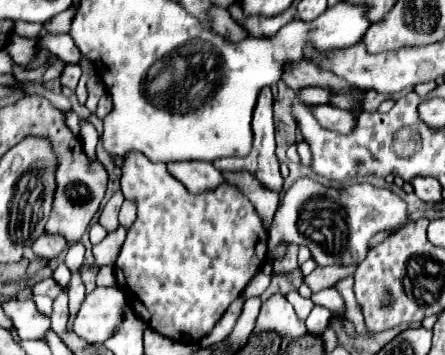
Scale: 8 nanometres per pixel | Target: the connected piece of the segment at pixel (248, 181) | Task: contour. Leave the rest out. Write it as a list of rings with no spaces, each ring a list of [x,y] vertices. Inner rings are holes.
[[[246,171],[240,173],[224,173],[226,183],[234,185],[236,189],[240,189],[242,195],[246,195],[250,199],[250,203],[254,205],[256,213],[260,215],[264,229],[268,231],[268,227],[272,225],[272,215],[276,213],[276,207],[280,203],[280,195],[262,187],[256,179],[252,179],[252,175],[248,175]]]

